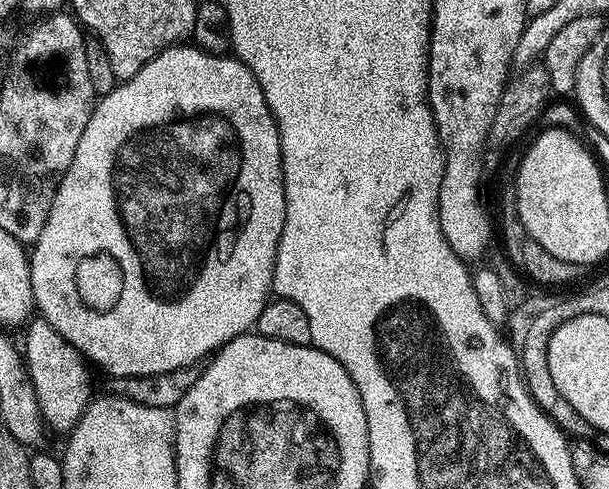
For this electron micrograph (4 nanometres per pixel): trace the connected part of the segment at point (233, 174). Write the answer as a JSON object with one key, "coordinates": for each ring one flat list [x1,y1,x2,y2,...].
{"coordinates":[[187,46,166,48,161,54,157,54,157,58,153,58,145,66,141,66,141,70,137,70,137,74,133,74,133,78,116,83,113,91,108,96,102,97,92,107,91,117,85,126,85,134,81,134,81,142,77,142,77,154,73,154,73,162,67,173,61,178,59,189,53,198,53,206,49,210,49,218,45,218,45,226,29,252,31,289,35,295,34,307,37,309,38,315,47,320,49,326,53,326,53,330,57,330,57,334,61,334,61,338,68,340,96,369,98,369,97,367,104,368,109,374,108,377,111,378,161,374,169,370,177,370,181,366,200,363,204,358,210,357,220,348,225,347,233,338,246,336,254,329,257,318,261,318,261,310,265,310,268,299,272,295,275,283,277,246,281,238,281,230,285,226,285,182,283,181,283,155,281,154,279,127,265,102,265,94,261,90,257,78,239,59,231,54,205,52,198,46,183,47]]}

